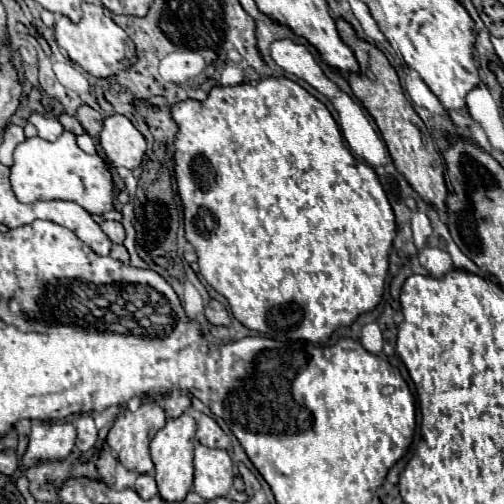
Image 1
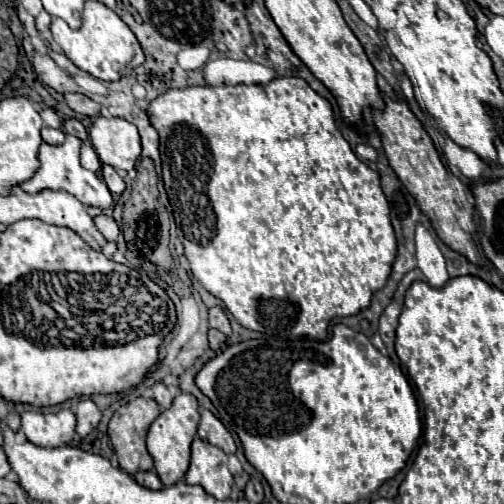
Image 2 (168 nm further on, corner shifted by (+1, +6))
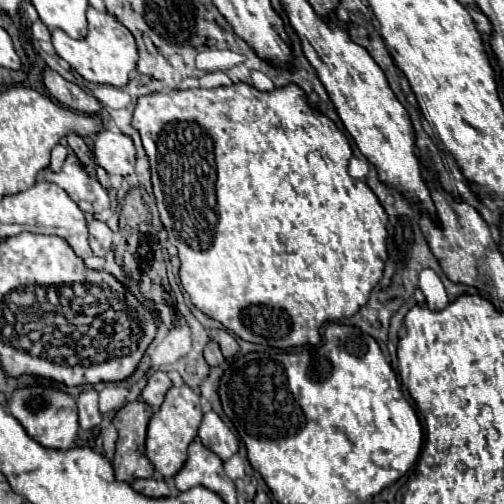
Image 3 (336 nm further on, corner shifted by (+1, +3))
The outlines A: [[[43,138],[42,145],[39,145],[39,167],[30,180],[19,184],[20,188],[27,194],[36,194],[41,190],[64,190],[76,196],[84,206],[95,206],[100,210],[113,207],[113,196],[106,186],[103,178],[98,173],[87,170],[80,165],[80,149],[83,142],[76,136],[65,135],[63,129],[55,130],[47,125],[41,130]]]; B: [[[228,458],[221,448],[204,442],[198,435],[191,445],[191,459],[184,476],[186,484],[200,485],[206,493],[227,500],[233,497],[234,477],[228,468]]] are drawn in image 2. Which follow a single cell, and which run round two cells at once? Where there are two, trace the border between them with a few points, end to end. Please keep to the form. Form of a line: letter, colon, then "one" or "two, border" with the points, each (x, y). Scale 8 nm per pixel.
A: two, border (65, 135), (64, 140), (58, 145), (43, 142)
B: one

